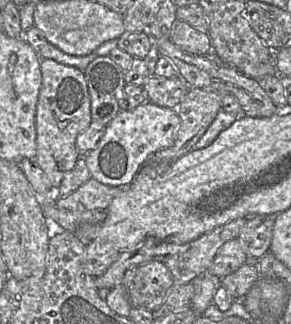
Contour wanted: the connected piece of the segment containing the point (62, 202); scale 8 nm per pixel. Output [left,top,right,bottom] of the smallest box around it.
[55,177,127,211]

